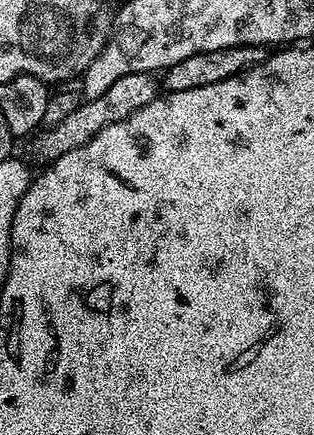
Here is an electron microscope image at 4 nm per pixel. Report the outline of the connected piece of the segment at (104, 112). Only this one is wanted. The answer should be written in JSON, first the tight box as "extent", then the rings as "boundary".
{"extent":[33,73,160,163],"boundary":[[[129,73],[124,75],[124,79],[116,79],[116,83],[112,83],[112,87],[104,91],[104,95],[83,100],[76,107],[76,111],[60,119],[60,123],[43,128],[33,138],[34,149],[38,152],[39,159],[42,163],[60,159],[60,155],[68,155],[68,151],[76,151],[76,147],[84,147],[84,143],[88,143],[88,139],[104,131],[104,127],[112,123],[120,123],[120,119],[128,119],[128,115],[140,111],[140,107],[152,103],[154,97],[159,96],[160,93],[159,82],[157,85],[154,80],[155,78],[149,73]]]}

